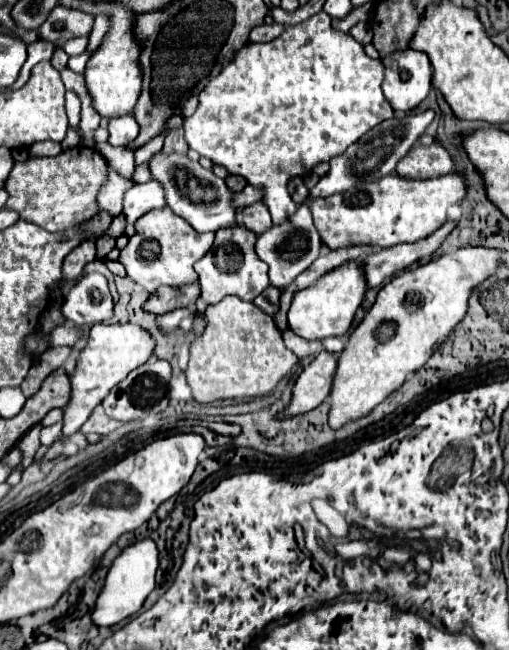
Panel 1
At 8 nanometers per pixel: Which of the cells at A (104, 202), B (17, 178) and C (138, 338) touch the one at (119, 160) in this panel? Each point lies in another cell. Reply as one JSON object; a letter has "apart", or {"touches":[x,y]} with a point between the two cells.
{"A":{"touches":[118,173]},"B":{"touches":[102,154]},"C":"apart"}

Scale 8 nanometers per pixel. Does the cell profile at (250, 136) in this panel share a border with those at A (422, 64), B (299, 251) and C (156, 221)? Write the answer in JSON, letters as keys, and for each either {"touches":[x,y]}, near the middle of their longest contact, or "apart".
{"A":{"touches":[382,89]},"B":{"touches":[287,219]},"C":"apart"}

